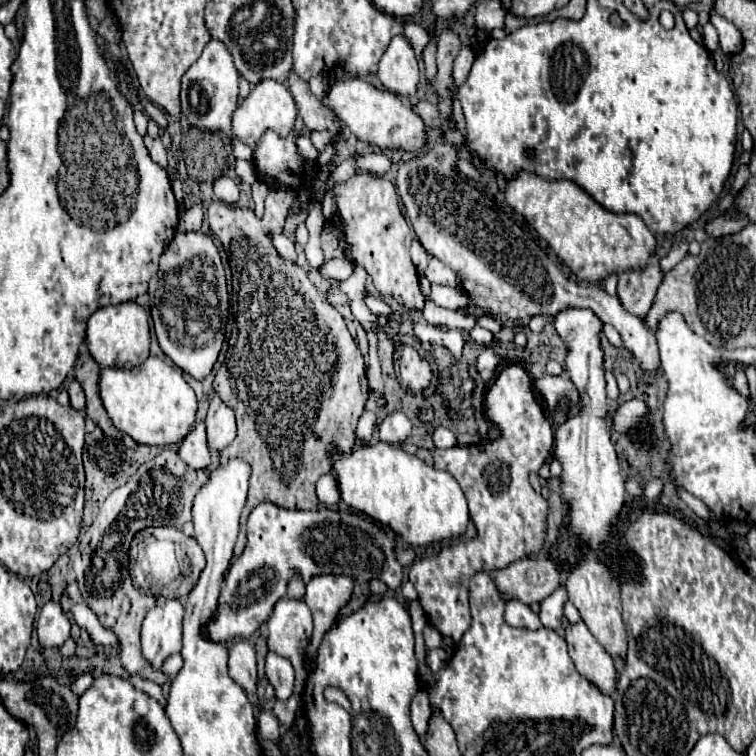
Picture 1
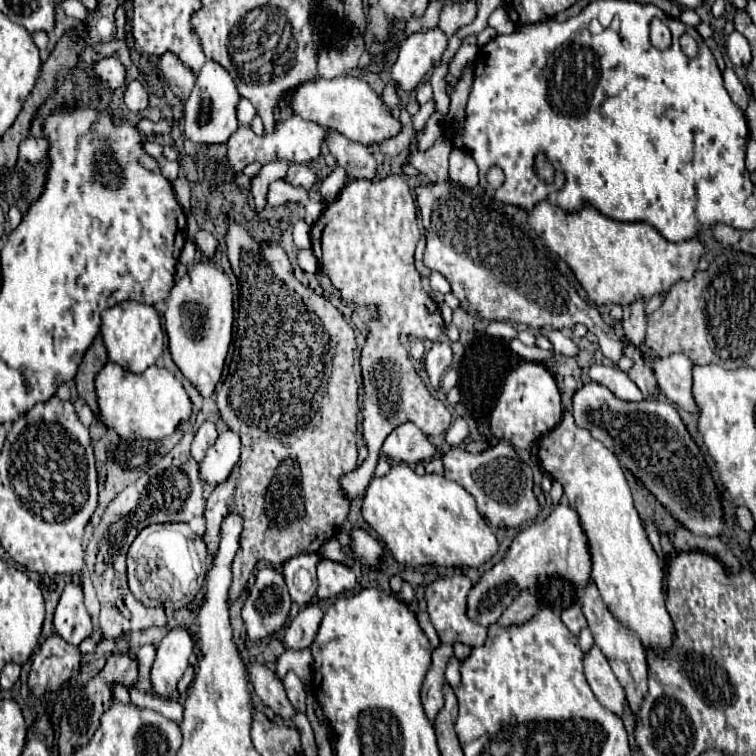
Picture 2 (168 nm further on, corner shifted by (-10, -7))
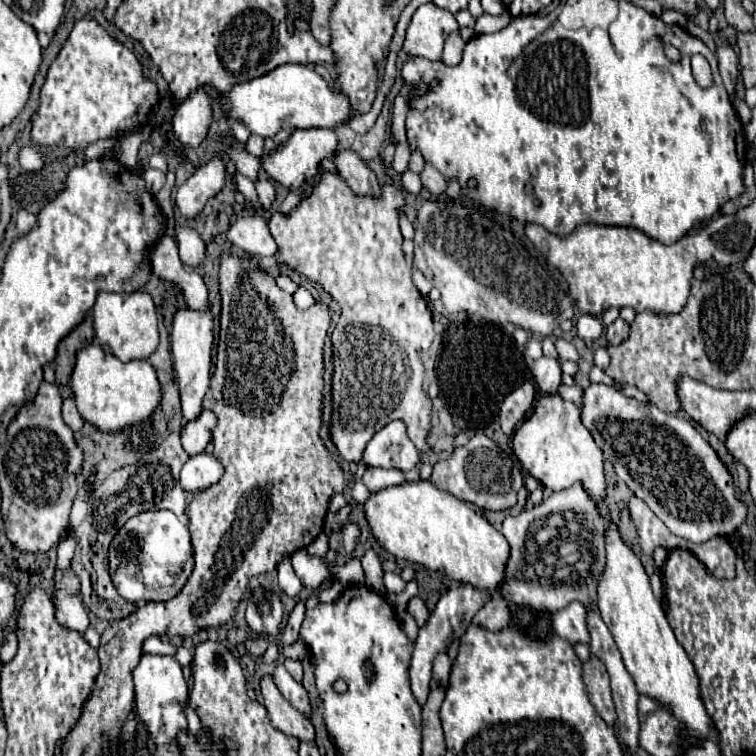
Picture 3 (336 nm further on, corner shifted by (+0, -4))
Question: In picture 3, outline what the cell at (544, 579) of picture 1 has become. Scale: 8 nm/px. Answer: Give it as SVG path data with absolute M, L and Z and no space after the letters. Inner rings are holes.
M487 603L475 617L473 623L489 629L489 631L499 631L507 627L511 621L511 609L509 603Z

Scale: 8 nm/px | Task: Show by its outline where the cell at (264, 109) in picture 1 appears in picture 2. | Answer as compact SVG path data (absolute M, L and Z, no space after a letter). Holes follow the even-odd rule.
M291 114L285 122L277 122L273 134L257 136L249 126L241 126L229 140L227 140L227 162L229 170L233 174L239 174L247 164L259 162L267 164L273 160L285 160L289 164L313 164L315 158L321 154L321 146L327 138L327 130L319 124L311 124L309 120L303 120L301 116Z

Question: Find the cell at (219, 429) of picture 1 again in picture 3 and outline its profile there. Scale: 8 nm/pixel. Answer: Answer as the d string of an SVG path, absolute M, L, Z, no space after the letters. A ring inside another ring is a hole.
M199 453L189 457L181 469L181 487L185 491L201 491L215 485L225 473L225 467L213 453Z

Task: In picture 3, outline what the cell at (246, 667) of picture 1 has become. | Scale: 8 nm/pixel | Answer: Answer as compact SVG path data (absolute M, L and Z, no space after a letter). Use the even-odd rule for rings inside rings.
M265 675L259 683L261 687L261 697L263 697L263 705L269 713L271 725L279 731L283 731L285 735L293 735L299 741L313 741L315 731L311 721L301 715L297 709L293 709L289 705L289 701L279 693L275 681L271 675Z

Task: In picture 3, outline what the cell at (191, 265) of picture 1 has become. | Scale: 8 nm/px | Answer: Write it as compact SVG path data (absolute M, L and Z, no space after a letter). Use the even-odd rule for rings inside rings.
M179 307L173 315L171 323L171 353L173 353L173 367L177 373L177 383L181 391L181 407L187 421L195 419L201 413L201 401L209 387L211 377L211 351L215 341L215 317L207 309L193 311L189 307Z

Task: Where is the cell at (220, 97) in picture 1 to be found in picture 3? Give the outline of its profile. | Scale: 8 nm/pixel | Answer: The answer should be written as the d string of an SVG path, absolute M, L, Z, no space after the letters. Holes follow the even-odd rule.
M201 87L193 91L173 115L173 131L187 147L199 147L213 123L213 99Z

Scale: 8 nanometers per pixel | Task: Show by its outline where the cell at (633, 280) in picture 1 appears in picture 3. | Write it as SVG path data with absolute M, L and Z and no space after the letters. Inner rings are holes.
M617 317L609 327L607 327L607 339L611 345L619 345L629 337L629 323L621 317Z

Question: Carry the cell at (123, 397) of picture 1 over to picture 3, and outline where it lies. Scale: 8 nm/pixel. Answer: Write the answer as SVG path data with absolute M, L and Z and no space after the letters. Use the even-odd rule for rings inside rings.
M97 341L77 353L71 391L81 417L101 431L121 431L129 425L147 421L161 403L161 385L149 361L121 363L111 353L105 353Z

